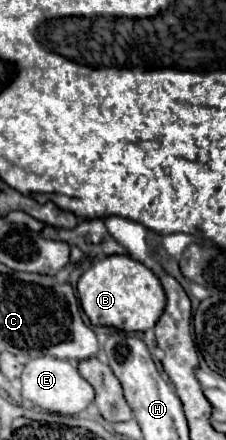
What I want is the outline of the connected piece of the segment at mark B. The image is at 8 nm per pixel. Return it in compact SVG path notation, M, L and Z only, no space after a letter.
M128 255L104 257L84 271L78 279L78 297L92 325L114 327L126 333L152 329L166 305L164 289L158 277L144 263L134 261Z

